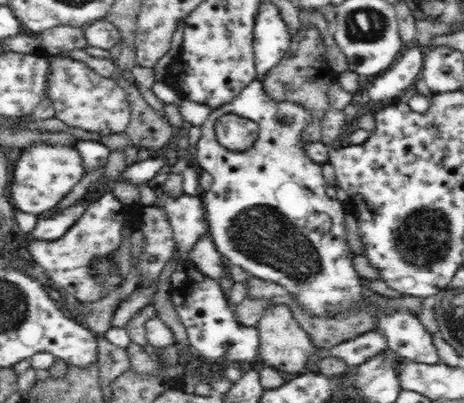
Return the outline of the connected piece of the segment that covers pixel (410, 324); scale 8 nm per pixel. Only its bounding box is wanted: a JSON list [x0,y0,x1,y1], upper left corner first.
[195,78,439,364]

